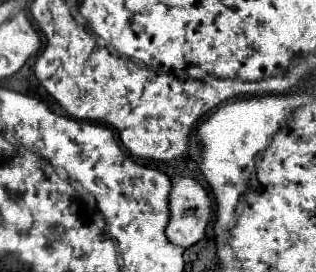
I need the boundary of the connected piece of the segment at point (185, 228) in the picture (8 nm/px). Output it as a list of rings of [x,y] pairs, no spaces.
[[[175,176],[171,182],[171,220],[167,224],[167,238],[177,246],[189,248],[205,238],[205,230],[211,222],[213,202],[207,190],[193,178]]]

